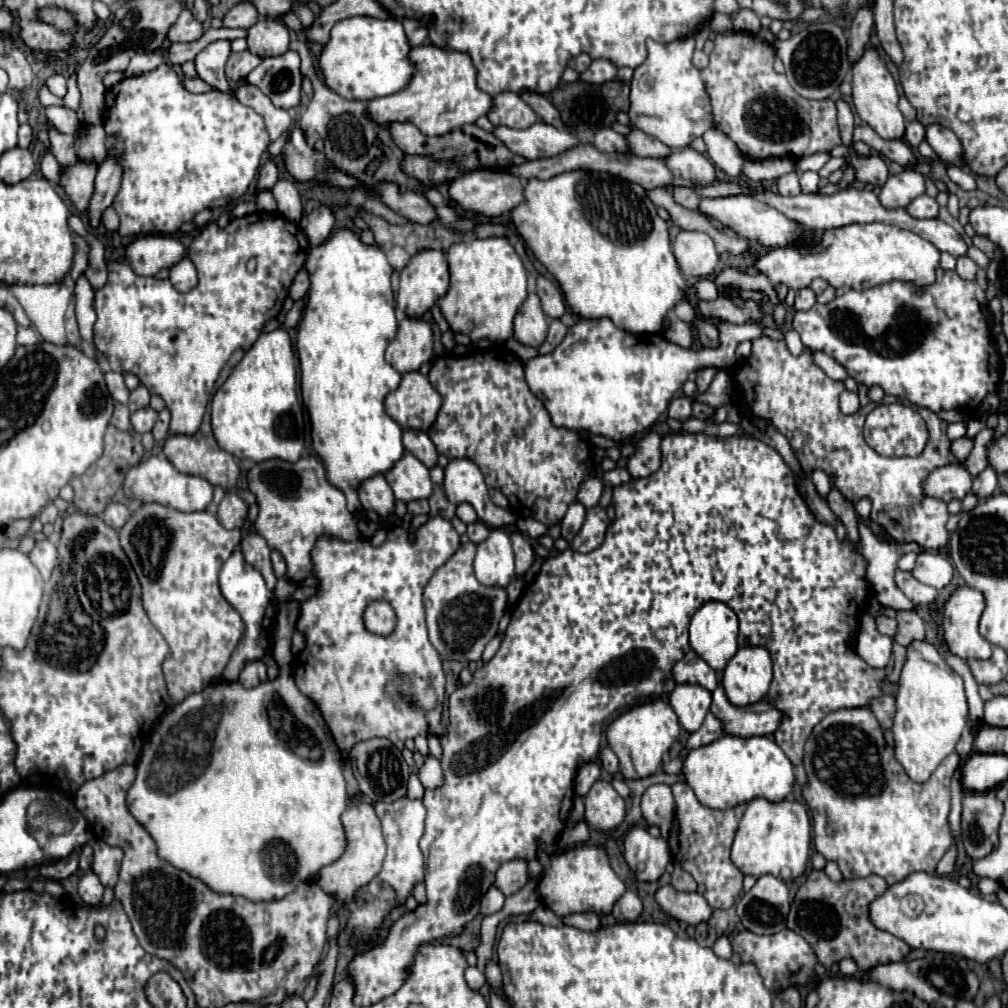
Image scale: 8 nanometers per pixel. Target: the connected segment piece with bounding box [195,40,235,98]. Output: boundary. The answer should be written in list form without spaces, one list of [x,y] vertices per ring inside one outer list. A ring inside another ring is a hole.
[[[231,40],[211,42],[203,52],[199,52],[199,56],[195,58],[195,66],[201,80],[205,80],[211,88],[235,98],[235,88],[225,78],[225,62],[229,54],[231,54]]]

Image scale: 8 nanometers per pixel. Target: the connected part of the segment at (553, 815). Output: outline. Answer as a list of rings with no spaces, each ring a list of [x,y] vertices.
[[[703,432],[695,434],[667,434],[661,440],[661,468],[653,472],[647,478],[629,480],[627,484],[613,488],[613,508],[615,508],[615,520],[609,524],[605,542],[595,548],[589,554],[565,550],[555,556],[547,556],[537,576],[523,588],[523,594],[517,600],[517,606],[511,614],[511,622],[503,634],[501,646],[497,654],[477,668],[473,672],[473,680],[461,688],[457,688],[449,696],[449,726],[447,732],[439,738],[441,740],[441,770],[443,770],[443,784],[435,790],[425,790],[423,804],[427,808],[427,822],[425,822],[425,834],[421,838],[421,850],[425,856],[433,856],[433,870],[427,868],[425,886],[427,886],[427,898],[429,902],[425,906],[419,906],[415,912],[403,916],[399,922],[393,924],[387,940],[359,956],[355,956],[347,968],[347,972],[353,976],[357,986],[355,1004],[373,1004],[375,1000],[381,1000],[383,996],[389,996],[391,992],[397,992],[403,980],[407,978],[407,968],[413,960],[413,954],[421,944],[427,944],[435,938],[441,938],[445,934],[459,934],[463,926],[473,920],[475,914],[479,914],[479,902],[481,892],[493,886],[495,872],[503,862],[509,862],[513,858],[523,858],[527,862],[535,860],[537,846],[535,840],[543,836],[543,844],[547,848],[553,848],[559,840],[561,830],[567,824],[567,814],[573,806],[573,778],[577,772],[579,762],[595,762],[599,756],[599,744],[601,744],[601,728],[603,722],[613,714],[627,706],[633,706],[639,702],[639,698],[661,698],[667,696],[677,684],[673,680],[671,668],[675,662],[679,662],[691,648],[689,648],[689,620],[691,616],[709,600],[721,600],[725,602],[739,618],[741,632],[739,632],[739,646],[765,646],[773,660],[773,682],[769,688],[767,700],[783,714],[779,728],[775,730],[775,742],[783,748],[787,758],[795,766],[797,784],[807,784],[807,774],[803,768],[803,744],[809,738],[811,730],[823,716],[829,712],[841,710],[841,708],[861,708],[869,706],[873,698],[879,698],[881,694],[895,694],[897,684],[891,684],[887,680],[885,670],[869,666],[853,648],[851,642],[855,640],[855,634],[859,630],[859,620],[865,614],[865,608],[869,606],[869,582],[867,582],[867,560],[863,554],[855,548],[851,540],[839,540],[833,526],[823,524],[815,518],[815,514],[809,510],[805,498],[797,492],[795,478],[791,468],[785,464],[785,460],[779,456],[779,452],[765,442],[753,438],[753,436],[709,436]]]

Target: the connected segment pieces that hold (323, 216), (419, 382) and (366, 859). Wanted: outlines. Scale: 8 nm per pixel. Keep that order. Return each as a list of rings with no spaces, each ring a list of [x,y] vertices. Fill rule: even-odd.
[[[319,206],[319,208],[315,208],[313,212],[305,214],[305,216],[301,218],[301,222],[303,222],[303,232],[305,232],[307,238],[309,238],[309,244],[311,244],[311,246],[319,246],[319,244],[323,244],[323,242],[327,240],[327,236],[331,234],[331,228],[333,228],[333,224],[335,224],[335,218],[333,218],[331,208]]]
[[[407,372],[397,390],[385,398],[385,408],[391,418],[395,418],[403,430],[409,428],[409,418],[421,418],[423,426],[431,426],[441,408],[441,396],[431,386],[427,376],[421,372]]]
[[[365,802],[353,804],[343,814],[343,826],[347,832],[347,842],[349,842],[347,850],[343,852],[343,856],[339,860],[323,866],[319,876],[317,876],[321,888],[325,892],[335,894],[337,904],[347,904],[351,900],[351,896],[355,896],[355,892],[363,884],[371,882],[379,874],[379,868],[383,864],[383,858],[385,858],[385,840],[381,834],[381,820],[377,818],[373,804],[365,804]]]

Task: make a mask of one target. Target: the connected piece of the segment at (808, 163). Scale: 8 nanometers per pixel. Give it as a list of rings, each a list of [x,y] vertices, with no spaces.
[[[819,152],[819,154],[813,154],[813,156],[805,156],[805,158],[799,158],[799,170],[805,172],[805,170],[821,170],[821,166],[831,158],[829,152]]]

